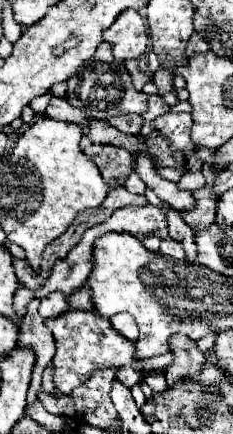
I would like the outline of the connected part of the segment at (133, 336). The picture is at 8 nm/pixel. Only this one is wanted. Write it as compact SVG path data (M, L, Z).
M118 313L118 315L110 317L110 323L112 323L112 327L114 327L120 335L124 335L126 339L130 339L130 341L136 341L136 339L138 339L138 327L136 327L132 315Z

